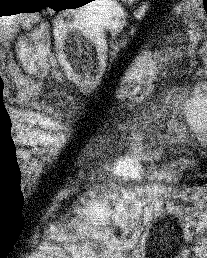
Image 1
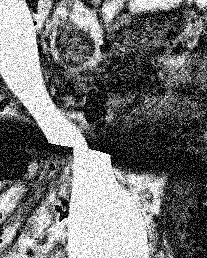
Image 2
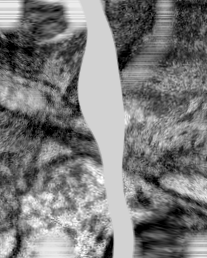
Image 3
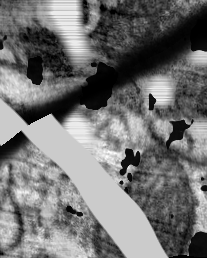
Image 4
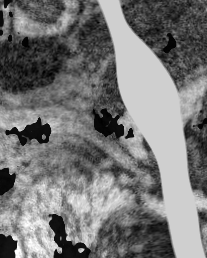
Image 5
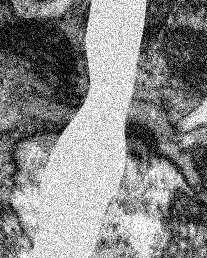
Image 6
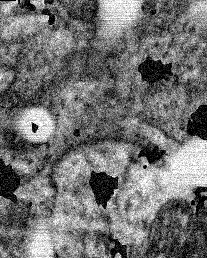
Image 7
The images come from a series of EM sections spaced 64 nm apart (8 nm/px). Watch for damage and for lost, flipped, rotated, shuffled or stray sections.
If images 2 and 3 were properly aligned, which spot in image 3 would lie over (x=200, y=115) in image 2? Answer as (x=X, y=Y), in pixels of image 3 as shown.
(x=194, y=102)

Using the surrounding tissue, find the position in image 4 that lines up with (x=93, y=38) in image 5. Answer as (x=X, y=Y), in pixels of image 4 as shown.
(x=114, y=33)

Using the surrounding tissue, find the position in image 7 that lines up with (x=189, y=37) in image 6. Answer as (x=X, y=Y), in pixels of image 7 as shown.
(x=198, y=53)

